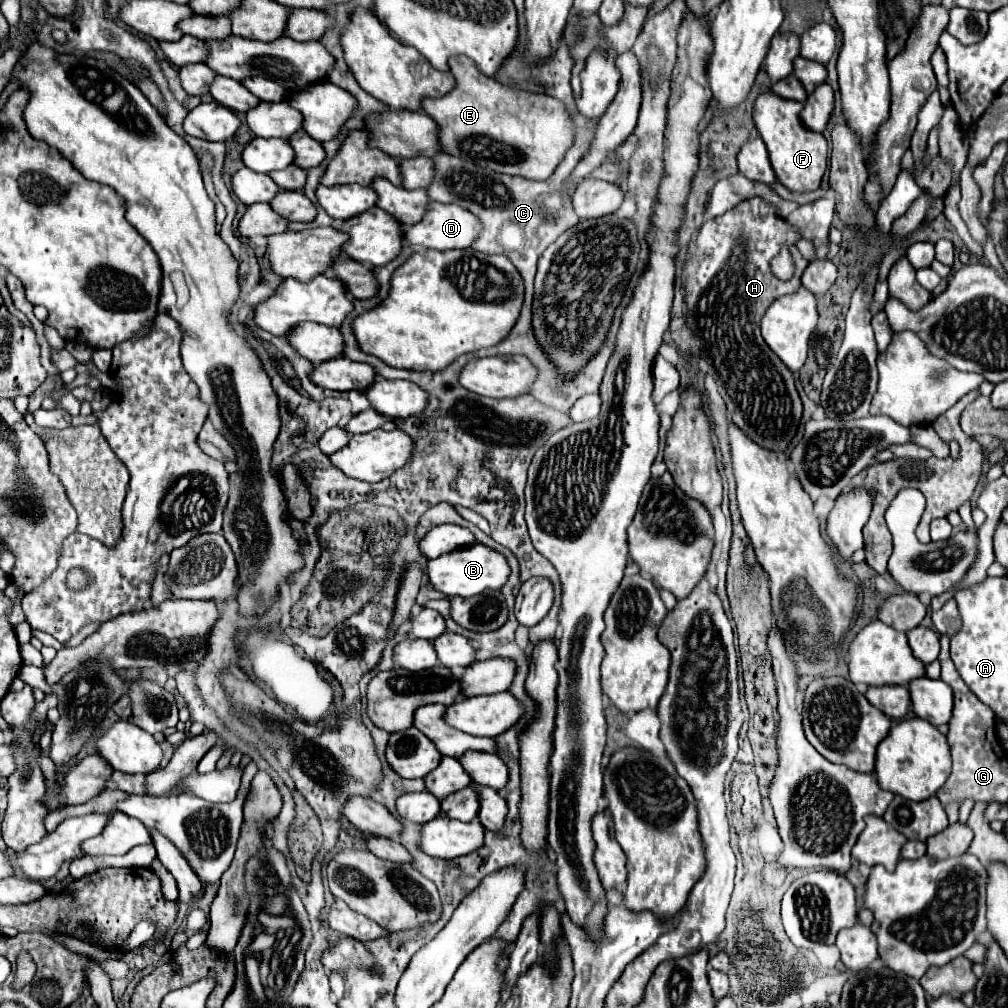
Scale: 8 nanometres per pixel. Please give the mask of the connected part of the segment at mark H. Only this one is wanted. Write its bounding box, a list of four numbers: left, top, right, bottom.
[685,197,807,451]

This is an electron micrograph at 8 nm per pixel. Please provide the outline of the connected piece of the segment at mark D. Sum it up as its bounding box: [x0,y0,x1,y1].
[403,203,481,251]

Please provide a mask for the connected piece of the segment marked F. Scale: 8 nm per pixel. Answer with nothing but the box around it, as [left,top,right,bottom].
[753,91,829,193]

